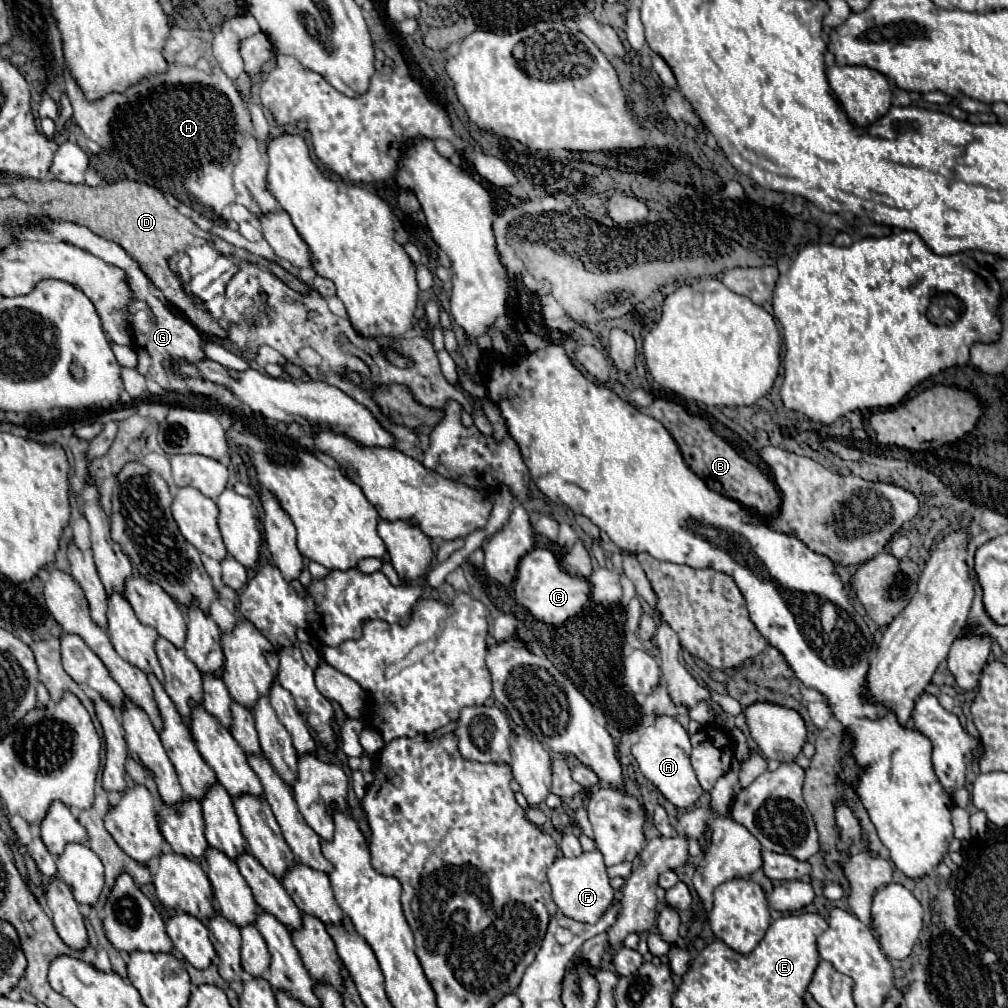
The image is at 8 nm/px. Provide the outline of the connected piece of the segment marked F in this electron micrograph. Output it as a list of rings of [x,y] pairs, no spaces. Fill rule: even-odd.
[[[595,851],[581,853],[579,857],[557,857],[555,863],[547,871],[549,885],[553,891],[553,901],[561,909],[565,917],[571,917],[581,923],[597,923],[601,915],[611,907],[613,903],[613,889],[609,885],[607,867],[603,863],[603,855]]]

